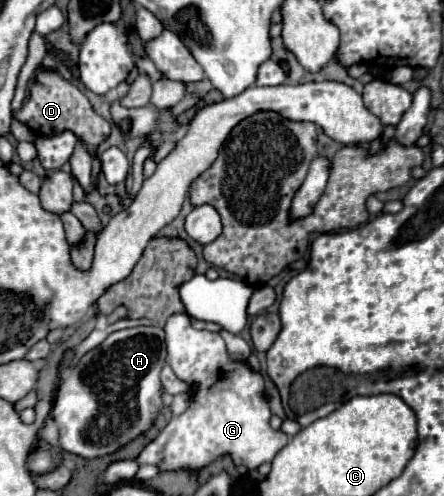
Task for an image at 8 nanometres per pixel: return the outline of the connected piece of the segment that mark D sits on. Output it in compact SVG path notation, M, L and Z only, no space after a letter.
M40 67L36 71L28 103L22 103L22 107L16 111L16 119L40 135L56 135L62 131L72 131L92 147L100 145L100 141L104 141L110 135L108 121L94 113L86 95L74 83L64 79L58 71L46 67Z

